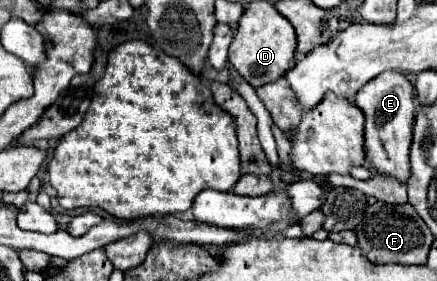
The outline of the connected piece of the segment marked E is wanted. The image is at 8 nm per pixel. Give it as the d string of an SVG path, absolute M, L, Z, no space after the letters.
M386 71L374 77L370 83L366 83L366 87L358 91L354 101L366 115L364 133L368 163L384 175L390 175L398 181L406 181L410 175L408 151L412 143L412 123L416 115L412 83L400 71Z

